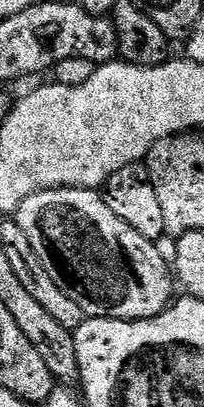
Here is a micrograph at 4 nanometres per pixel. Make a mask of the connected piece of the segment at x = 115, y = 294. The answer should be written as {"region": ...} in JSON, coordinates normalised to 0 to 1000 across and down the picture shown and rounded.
{"region":[[[240,464],[162,474],[137,489],[118,489],[118,499],[98,499],[78,541],[93,558],[113,563],[118,577],[137,577],[137,597],[157,597],[157,617],[176,617],[176,627],[196,627],[196,646],[216,646],[216,666],[235,666],[235,676],[255,676],[260,690],[294,703],[294,715],[314,715],[314,725],[333,725],[333,735],[368,740],[417,764],[426,781],[505,779],[574,789],[721,789],[750,779],[779,779],[809,759],[833,757],[858,737],[863,690],[843,678],[843,661],[819,634],[809,641],[789,617],[775,614],[779,604],[750,592],[706,587],[706,577],[686,577],[686,568],[647,568],[647,558],[627,558],[627,548],[608,548],[608,538],[583,538],[529,509],[529,499],[510,499],[495,472],[456,464]]]}

